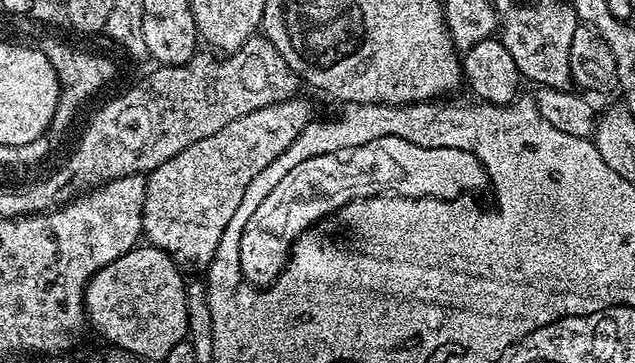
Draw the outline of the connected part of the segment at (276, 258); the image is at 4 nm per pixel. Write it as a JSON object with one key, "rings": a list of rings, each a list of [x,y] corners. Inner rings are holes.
{"rings":[[[376,137],[359,147],[340,149],[334,153],[315,155],[299,163],[299,167],[291,167],[283,179],[279,179],[276,187],[271,187],[271,195],[259,203],[255,215],[247,219],[247,227],[243,227],[243,235],[239,239],[239,263],[241,274],[254,287],[268,287],[280,275],[277,265],[285,265],[281,257],[288,261],[290,249],[301,232],[316,225],[331,213],[336,213],[347,203],[368,197],[434,197],[446,201],[452,197],[473,195],[490,184],[485,165],[475,155],[455,147],[419,147],[407,139],[398,137]]]}

